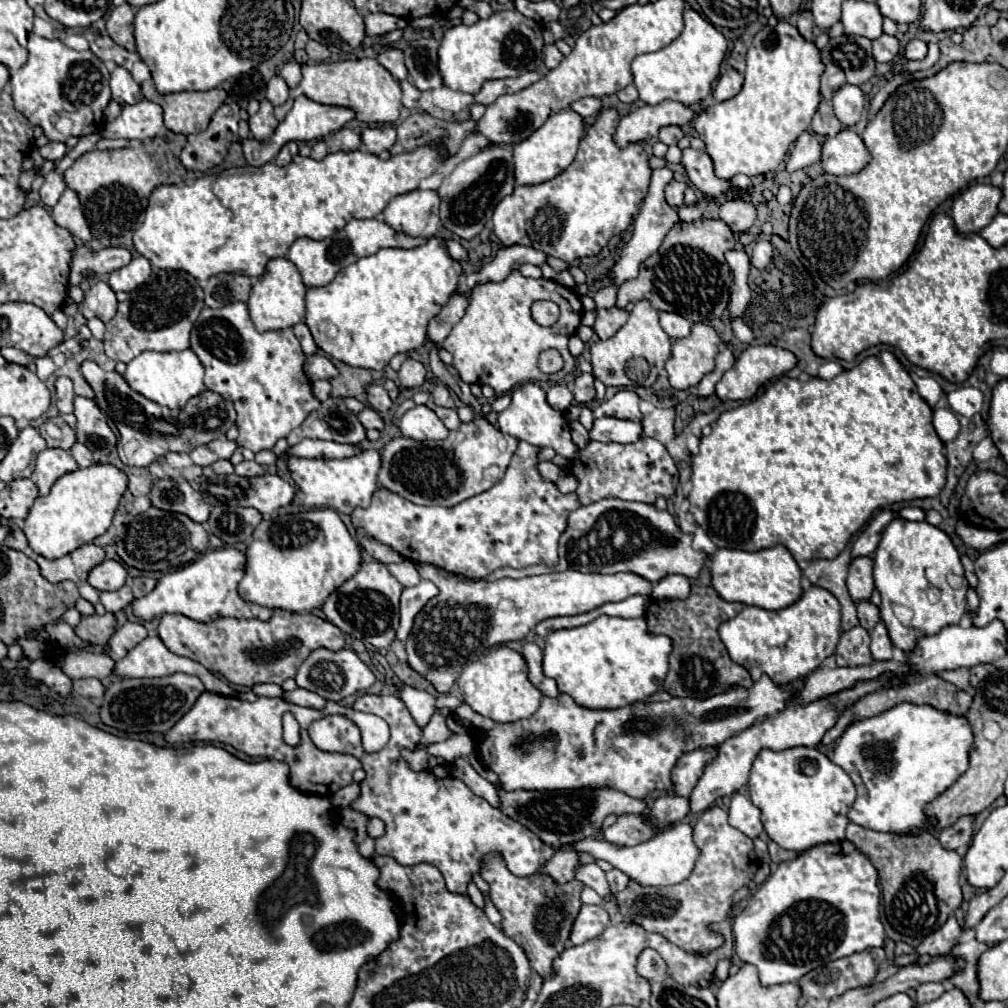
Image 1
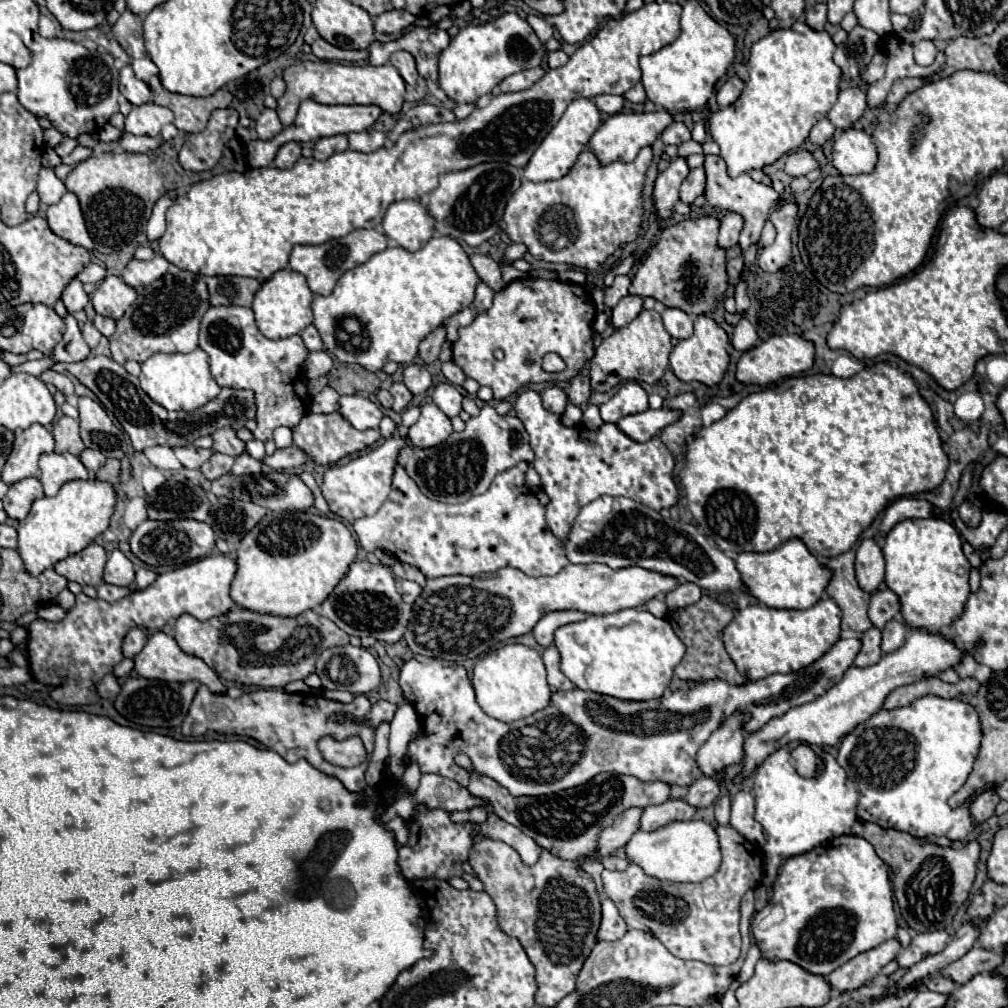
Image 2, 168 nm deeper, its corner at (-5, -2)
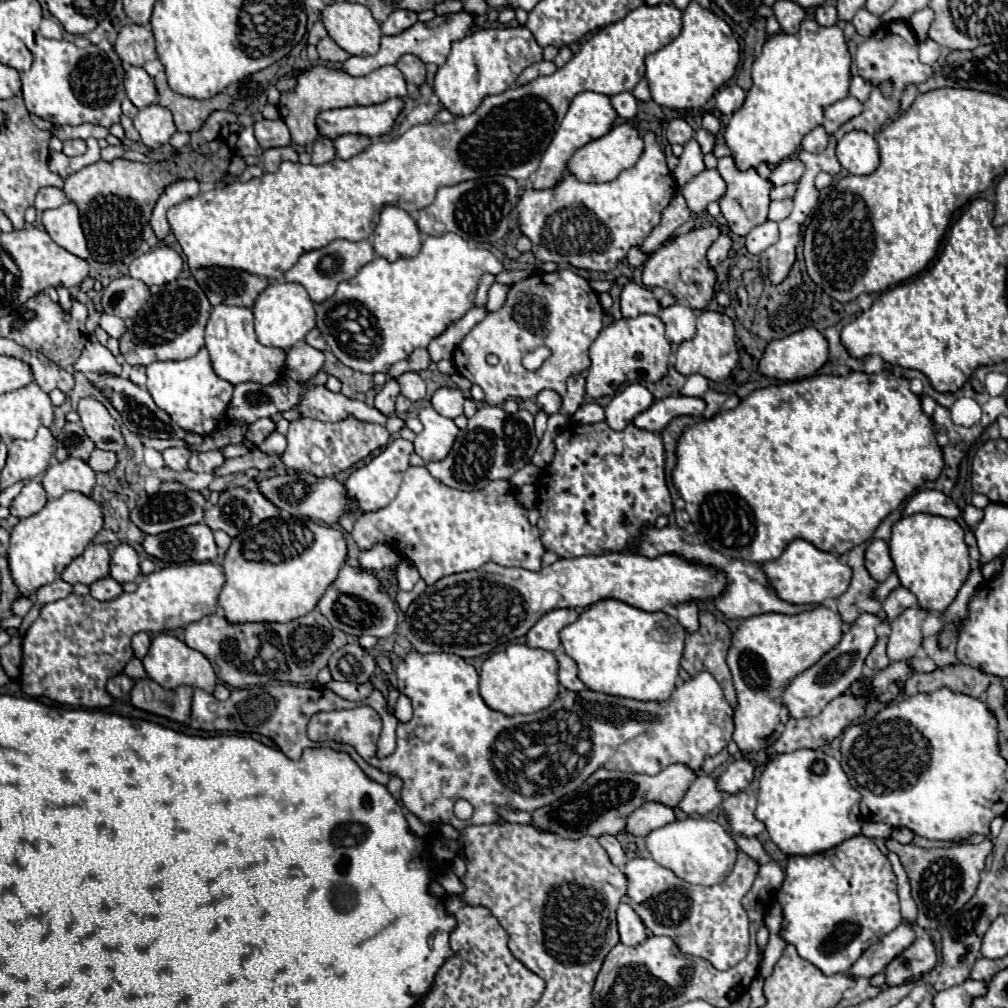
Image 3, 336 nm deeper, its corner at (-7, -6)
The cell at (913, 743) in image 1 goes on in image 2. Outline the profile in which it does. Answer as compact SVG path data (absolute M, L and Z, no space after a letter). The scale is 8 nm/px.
M924 695L906 707L880 709L868 721L856 725L842 739L838 749L838 763L844 767L848 779L860 791L858 817L862 821L876 823L884 829L906 831L914 837L942 835L948 837L950 841L964 841L976 829L974 819L970 815L970 803L986 789L992 789L992 785L974 791L972 797L958 807L950 807L948 799L960 791L960 787L966 783L968 775L972 773L972 765L980 751L980 741L982 741L980 717L970 703L960 699Z

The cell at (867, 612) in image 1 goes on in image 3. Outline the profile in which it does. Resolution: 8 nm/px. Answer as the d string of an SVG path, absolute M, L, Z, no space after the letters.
M898 587L898 589L894 589L884 601L882 601L882 611L884 611L884 623L892 623L904 609L910 609L910 607L914 607L918 601L916 601L916 597L908 591L908 589L904 589L904 587Z

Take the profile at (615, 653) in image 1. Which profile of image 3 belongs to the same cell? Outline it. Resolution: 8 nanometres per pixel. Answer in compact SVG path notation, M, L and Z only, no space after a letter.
M604 599L584 609L576 623L560 631L568 657L578 665L578 679L592 691L638 701L670 699L684 651L684 627L666 613L648 613L616 599Z

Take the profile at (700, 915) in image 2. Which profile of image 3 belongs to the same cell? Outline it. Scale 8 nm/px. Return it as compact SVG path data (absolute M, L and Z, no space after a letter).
M738 851L738 859L736 865L732 869L732 873L720 883L720 885L712 885L712 887L702 887L702 885L690 885L682 879L678 879L672 871L660 867L652 857L634 857L626 863L624 867L624 875L628 879L628 903L630 907L634 907L634 913L642 919L642 923L646 923L646 929L652 935L664 935L674 939L674 943L678 943L678 949L684 955L694 955L694 957L702 957L706 961L710 961L718 971L726 971L732 969L734 965L738 965L746 953L748 953L748 915L742 907L742 897L750 891L756 875L758 875L758 863L748 857L744 851Z

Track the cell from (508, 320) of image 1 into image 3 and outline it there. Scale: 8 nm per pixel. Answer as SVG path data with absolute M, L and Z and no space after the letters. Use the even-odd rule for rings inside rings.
M560 269L548 273L548 281L542 275L532 275L510 287L504 307L488 313L484 321L462 339L452 361L460 375L484 389L488 405L502 405L510 397L532 399L542 389L566 395L566 379L590 367L588 349L602 329L602 321L604 311L598 295L590 289L588 281L574 271ZM540 345L546 345L552 357L548 357L536 373L526 371L520 363L522 355ZM490 353L500 357L496 367L486 363L486 355Z

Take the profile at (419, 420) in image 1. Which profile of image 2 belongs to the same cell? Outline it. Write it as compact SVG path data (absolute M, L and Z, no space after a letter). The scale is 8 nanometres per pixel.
M426 403L420 407L420 417L410 427L408 437L414 447L428 449L444 443L450 437L450 433L452 433L450 419L434 403Z

